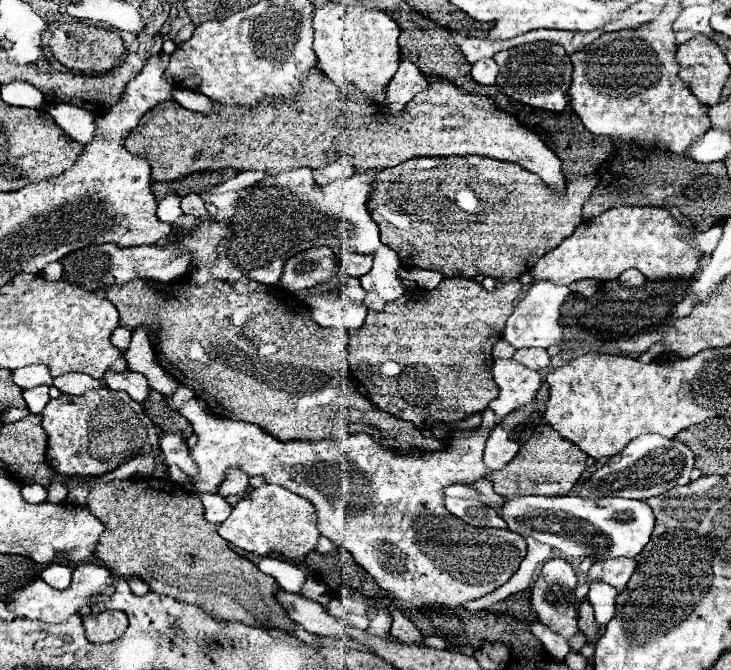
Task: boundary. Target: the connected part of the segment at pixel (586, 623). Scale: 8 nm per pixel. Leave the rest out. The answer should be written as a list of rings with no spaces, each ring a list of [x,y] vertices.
[[[584,598],[580,602],[580,608],[578,608],[578,628],[588,636],[588,640],[594,644],[598,640],[598,624],[594,620],[594,610],[592,610],[592,604]]]

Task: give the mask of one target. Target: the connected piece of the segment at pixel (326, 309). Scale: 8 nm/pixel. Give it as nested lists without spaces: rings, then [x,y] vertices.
[[[328,292],[312,298],[310,310],[314,322],[332,328],[360,328],[368,314],[368,308],[362,302],[352,302],[348,296],[334,296]]]

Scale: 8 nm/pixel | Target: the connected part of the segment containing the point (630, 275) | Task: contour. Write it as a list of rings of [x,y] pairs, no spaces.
[[[624,270],[618,280],[620,280],[622,284],[626,284],[626,286],[640,286],[646,278],[644,278],[638,270]]]

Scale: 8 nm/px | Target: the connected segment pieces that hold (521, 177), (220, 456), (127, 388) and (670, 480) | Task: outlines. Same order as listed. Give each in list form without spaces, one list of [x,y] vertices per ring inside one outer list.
[[[468,154],[468,156],[446,156],[446,158],[416,158],[416,160],[406,160],[402,164],[398,164],[396,168],[384,168],[378,172],[378,182],[374,184],[374,192],[370,196],[368,208],[370,214],[374,218],[374,222],[380,226],[380,238],[382,244],[386,244],[388,248],[392,248],[394,252],[398,252],[398,258],[402,262],[402,266],[406,268],[422,268],[422,270],[434,270],[440,272],[446,278],[452,276],[462,276],[462,278],[476,278],[476,276],[490,276],[494,280],[516,280],[520,274],[532,270],[532,266],[552,248],[556,248],[562,240],[566,240],[576,226],[582,222],[582,204],[586,202],[586,198],[590,196],[590,192],[596,186],[596,176],[588,174],[588,176],[574,176],[568,174],[566,176],[568,186],[566,186],[566,194],[564,196],[556,196],[554,190],[550,190],[536,174],[524,170],[522,166],[514,164],[514,162],[502,162],[502,160],[494,160],[488,156],[478,156],[478,154]]]
[[[192,398],[192,400],[184,402],[178,412],[180,412],[186,420],[190,420],[194,432],[196,432],[198,438],[200,438],[198,444],[190,450],[190,454],[194,456],[194,462],[196,462],[198,468],[200,468],[198,476],[194,478],[194,482],[190,482],[190,484],[194,484],[196,490],[208,492],[208,494],[216,494],[216,492],[218,492],[218,486],[222,484],[222,480],[224,480],[224,476],[226,476],[228,466],[238,466],[238,468],[244,470],[248,476],[262,476],[268,484],[278,484],[278,486],[282,486],[282,488],[286,488],[286,490],[290,490],[290,492],[294,492],[294,494],[298,494],[298,496],[302,496],[302,498],[310,500],[310,502],[316,506],[318,530],[320,530],[324,536],[328,536],[334,544],[348,548],[348,550],[352,552],[356,564],[360,564],[360,566],[376,580],[376,584],[378,584],[382,590],[388,592],[388,596],[396,602],[396,606],[398,606],[400,610],[410,612],[410,610],[426,610],[426,608],[450,608],[450,606],[462,606],[462,604],[466,604],[466,602],[470,602],[470,600],[478,600],[478,598],[482,598],[484,594],[490,594],[492,590],[496,590],[496,588],[500,588],[504,582],[508,582],[508,578],[512,578],[512,574],[516,574],[520,562],[522,562],[524,556],[526,556],[526,540],[524,540],[520,534],[516,534],[516,532],[512,532],[512,530],[508,530],[508,528],[506,528],[506,530],[498,530],[498,528],[476,528],[476,526],[468,526],[466,522],[462,522],[462,520],[458,520],[456,516],[452,516],[452,514],[444,508],[444,504],[442,504],[442,502],[444,502],[442,488],[444,488],[444,486],[450,486],[450,484],[456,484],[456,478],[458,478],[458,482],[472,482],[472,480],[476,480],[476,478],[480,478],[480,476],[486,476],[486,466],[484,466],[484,462],[482,462],[482,452],[484,452],[484,444],[486,444],[486,438],[488,438],[488,428],[494,426],[494,412],[492,412],[492,410],[486,410],[486,412],[484,412],[484,422],[482,422],[482,426],[480,426],[480,428],[482,428],[480,436],[458,438],[458,440],[454,440],[454,442],[448,442],[446,450],[442,450],[442,452],[430,452],[430,454],[412,452],[412,454],[406,454],[406,456],[396,454],[394,450],[388,450],[386,446],[380,446],[378,442],[374,442],[372,438],[368,438],[368,434],[348,434],[348,436],[344,436],[344,438],[340,438],[340,440],[318,440],[318,442],[300,442],[300,440],[296,440],[296,442],[280,442],[280,440],[272,438],[270,434],[266,434],[266,432],[264,432],[260,426],[256,426],[256,424],[236,422],[236,420],[228,420],[228,418],[214,416],[214,414],[208,410],[206,402],[200,400],[200,398]]]
[[[108,370],[108,374],[104,376],[104,382],[112,390],[128,392],[134,398],[134,402],[142,404],[148,398],[148,382],[140,372],[132,372],[132,370],[114,372],[114,370]]]
[[[644,434],[640,438],[634,438],[620,454],[612,456],[596,474],[592,474],[590,480],[580,484],[578,496],[586,500],[598,500],[610,490],[610,496],[648,500],[652,496],[664,494],[674,486],[688,484],[692,468],[694,454],[688,446],[678,440],[668,440],[660,434]]]

